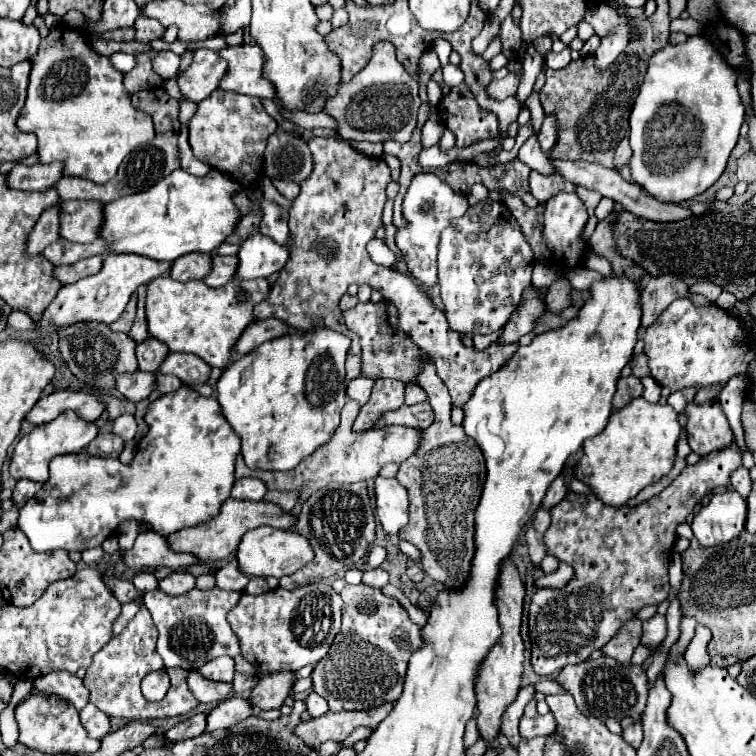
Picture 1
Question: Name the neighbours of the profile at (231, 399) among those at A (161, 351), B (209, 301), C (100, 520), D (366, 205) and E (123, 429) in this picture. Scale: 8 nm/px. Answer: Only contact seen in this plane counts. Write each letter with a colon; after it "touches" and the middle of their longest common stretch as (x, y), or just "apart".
A: apart
B: touches (229, 363)
C: touches (229, 423)
D: touches (337, 332)
E: apart

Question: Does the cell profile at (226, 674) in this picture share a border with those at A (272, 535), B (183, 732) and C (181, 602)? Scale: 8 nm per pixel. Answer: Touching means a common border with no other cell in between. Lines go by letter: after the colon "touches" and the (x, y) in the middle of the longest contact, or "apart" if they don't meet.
A: apart
B: apart
C: touches (215, 658)

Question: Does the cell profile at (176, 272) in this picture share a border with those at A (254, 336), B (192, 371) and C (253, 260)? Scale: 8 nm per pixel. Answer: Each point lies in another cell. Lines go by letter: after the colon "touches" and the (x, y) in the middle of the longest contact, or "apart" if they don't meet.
A: apart
B: apart
C: apart

